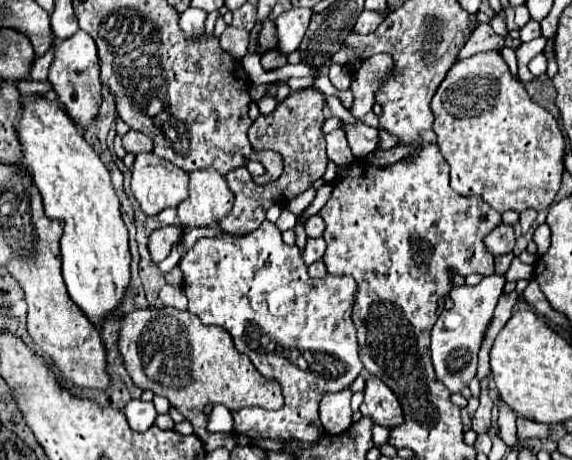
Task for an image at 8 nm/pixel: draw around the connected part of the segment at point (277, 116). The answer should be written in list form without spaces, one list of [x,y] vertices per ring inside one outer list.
[[[302,89],[302,91],[292,91],[282,103],[278,103],[276,111],[268,117],[260,115],[250,131],[248,139],[252,143],[252,149],[262,151],[262,149],[272,149],[282,155],[284,159],[284,171],[276,181],[270,181],[266,185],[256,185],[246,171],[242,169],[232,169],[230,173],[224,175],[230,191],[234,193],[234,207],[232,211],[218,221],[220,229],[226,233],[234,235],[246,235],[254,229],[260,227],[264,221],[266,209],[272,205],[286,205],[292,197],[304,193],[308,187],[312,187],[312,181],[320,179],[326,171],[326,143],[324,143],[324,133],[322,133],[322,123],[326,121],[324,117],[324,95],[318,89]]]

